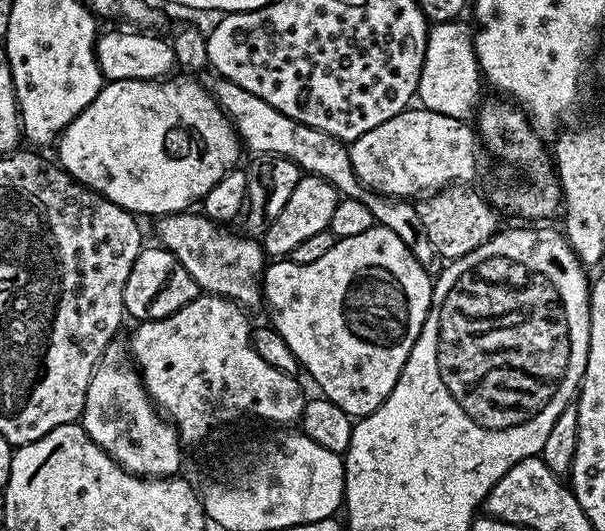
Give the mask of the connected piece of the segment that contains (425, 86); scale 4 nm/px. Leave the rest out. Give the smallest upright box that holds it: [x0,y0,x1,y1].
[416,20,484,120]

